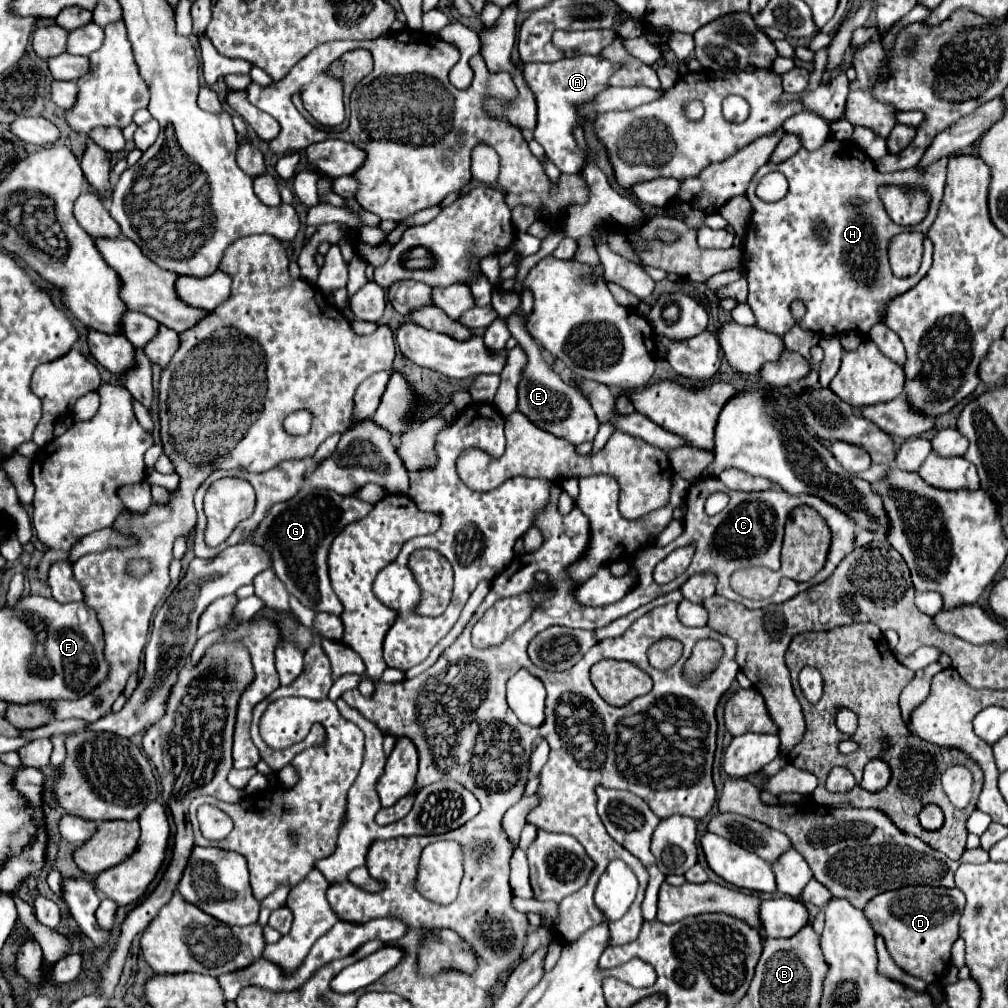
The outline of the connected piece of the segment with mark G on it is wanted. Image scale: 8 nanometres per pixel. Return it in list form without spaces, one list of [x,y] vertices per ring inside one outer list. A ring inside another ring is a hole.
[[[302,489],[292,499],[276,503],[256,527],[256,531],[248,535],[246,541],[264,547],[270,553],[276,577],[286,585],[288,593],[294,595],[302,605],[308,605],[312,611],[340,615],[342,603],[334,595],[328,577],[328,551],[334,537],[350,523],[364,519],[368,511],[372,511],[372,507],[374,505],[366,501],[336,495],[334,491]]]

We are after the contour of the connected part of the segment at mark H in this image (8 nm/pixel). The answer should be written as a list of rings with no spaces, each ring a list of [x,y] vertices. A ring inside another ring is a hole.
[[[828,137],[824,145],[816,151],[800,149],[796,155],[784,163],[766,163],[752,177],[746,191],[752,203],[752,219],[746,229],[742,243],[742,265],[748,279],[748,299],[750,309],[756,317],[756,327],[784,337],[796,323],[790,315],[790,303],[800,299],[806,305],[806,315],[800,321],[800,329],[818,335],[840,335],[856,331],[868,335],[876,323],[884,323],[882,311],[894,297],[910,291],[932,265],[932,241],[924,239],[924,257],[916,275],[896,277],[890,269],[888,247],[890,239],[904,231],[928,233],[932,227],[946,183],[946,163],[948,159],[938,159],[924,171],[910,167],[908,171],[880,173],[874,161],[852,147],[850,141],[836,141]],[[768,171],[780,171],[790,183],[790,191],[776,203],[766,203],[756,197],[756,185]],[[884,183],[904,185],[904,187],[928,187],[932,195],[930,213],[918,225],[902,227],[896,225],[882,201],[878,199],[878,187]],[[858,197],[862,201],[854,207],[850,201]],[[826,225],[828,239],[820,241],[816,237],[816,227]]]

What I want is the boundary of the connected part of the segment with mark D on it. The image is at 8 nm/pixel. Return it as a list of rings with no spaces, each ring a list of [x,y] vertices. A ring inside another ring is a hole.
[[[904,887],[876,895],[864,907],[866,917],[872,921],[874,931],[884,937],[886,949],[894,963],[908,975],[922,981],[938,983],[950,965],[950,949],[958,939],[958,921],[966,897],[958,887]]]

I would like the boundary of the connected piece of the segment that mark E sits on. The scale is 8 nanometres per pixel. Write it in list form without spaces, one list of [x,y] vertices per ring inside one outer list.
[[[516,307],[506,321],[508,321],[508,329],[510,329],[512,337],[528,353],[528,365],[524,367],[524,377],[518,385],[518,411],[522,411],[540,429],[544,429],[556,437],[562,437],[574,445],[580,445],[584,441],[594,441],[600,423],[598,423],[588,399],[584,399],[576,387],[564,383],[552,371],[552,367],[546,363],[546,359],[540,353],[540,345],[534,343],[534,339],[526,331],[524,311],[520,307]]]

